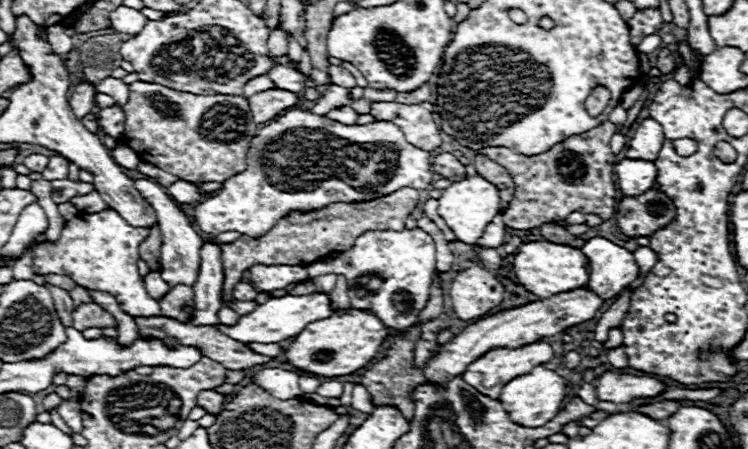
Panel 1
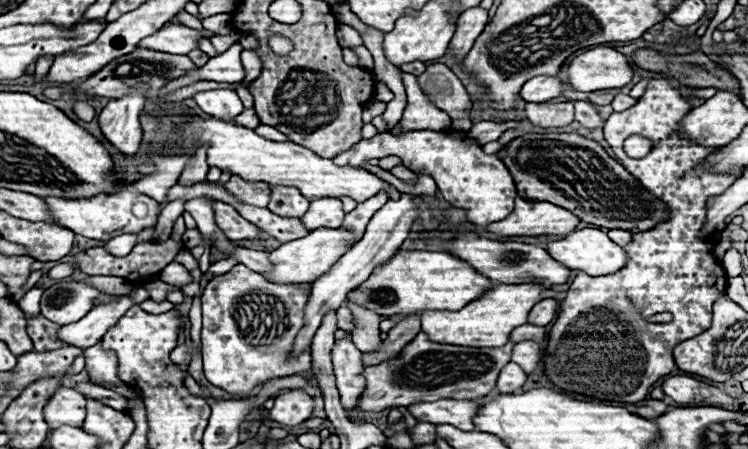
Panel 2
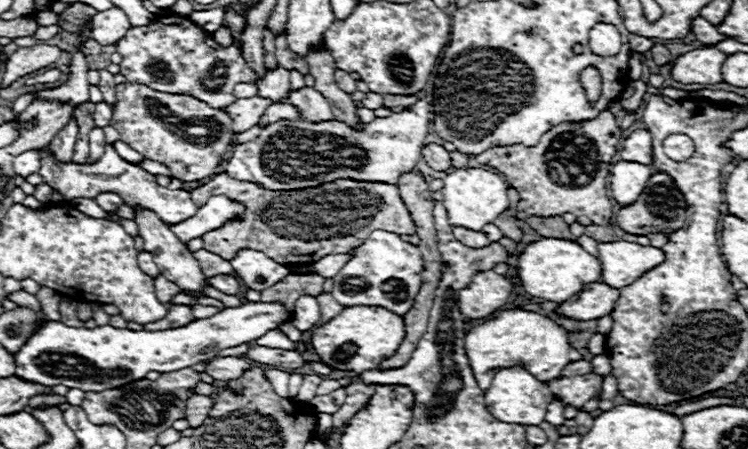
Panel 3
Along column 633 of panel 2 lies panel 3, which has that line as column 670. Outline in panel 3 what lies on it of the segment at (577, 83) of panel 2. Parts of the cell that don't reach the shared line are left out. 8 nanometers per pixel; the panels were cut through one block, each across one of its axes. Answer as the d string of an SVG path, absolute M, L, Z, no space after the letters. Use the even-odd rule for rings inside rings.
M704 46L674 58L670 76L680 84L718 84L722 82L720 66L724 58L724 52Z

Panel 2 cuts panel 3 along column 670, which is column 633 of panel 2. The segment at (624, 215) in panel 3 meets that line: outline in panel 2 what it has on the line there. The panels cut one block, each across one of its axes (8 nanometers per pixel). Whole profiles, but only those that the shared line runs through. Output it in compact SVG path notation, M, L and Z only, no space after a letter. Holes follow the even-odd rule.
M524 134L498 150L498 158L510 170L522 198L552 202L574 212L582 222L644 232L668 218L666 204L642 190L600 144L578 134Z

